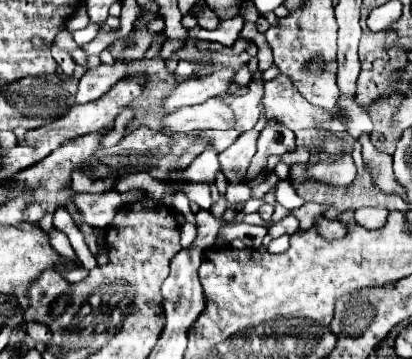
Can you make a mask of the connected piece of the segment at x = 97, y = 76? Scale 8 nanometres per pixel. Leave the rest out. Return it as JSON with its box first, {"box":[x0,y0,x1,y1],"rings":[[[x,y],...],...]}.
{"box":[76,61,128,103],"rings":[[[114,61],[114,65],[98,65],[94,69],[88,69],[86,75],[78,83],[76,91],[76,103],[88,103],[98,97],[102,97],[106,91],[112,89],[128,71],[126,61]]]}

